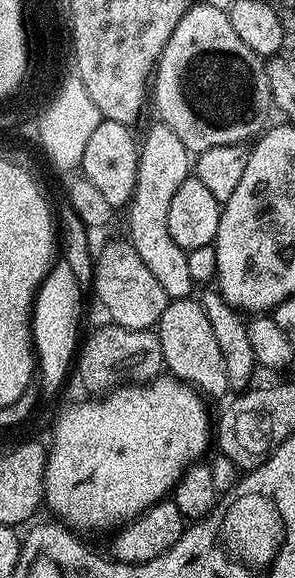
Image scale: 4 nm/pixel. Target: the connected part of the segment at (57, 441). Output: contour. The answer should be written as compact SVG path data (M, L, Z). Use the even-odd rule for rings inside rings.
M170 374L160 375L158 378L145 384L132 384L130 386L121 386L112 394L104 398L96 399L95 404L75 404L59 421L55 424L55 437L49 443L47 453L47 469L43 479L43 498L46 507L51 507L51 512L56 521L62 522L67 528L74 530L76 533L83 532L107 532L118 530L125 524L130 524L143 512L148 512L154 504L161 503L162 500L168 499L174 493L179 485L179 479L190 470L190 468L202 461L207 452L207 443L213 440L213 420L207 417L208 401L183 380L176 380Z

